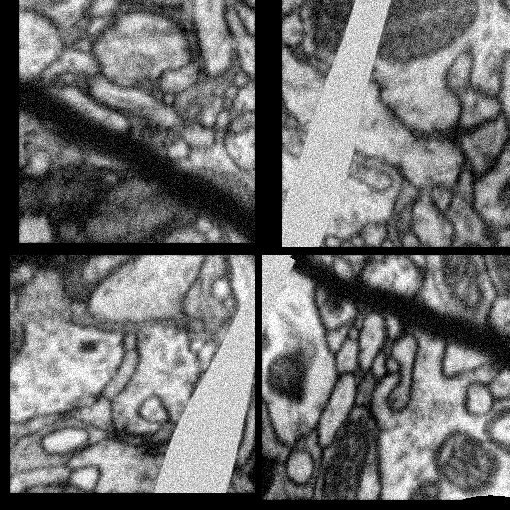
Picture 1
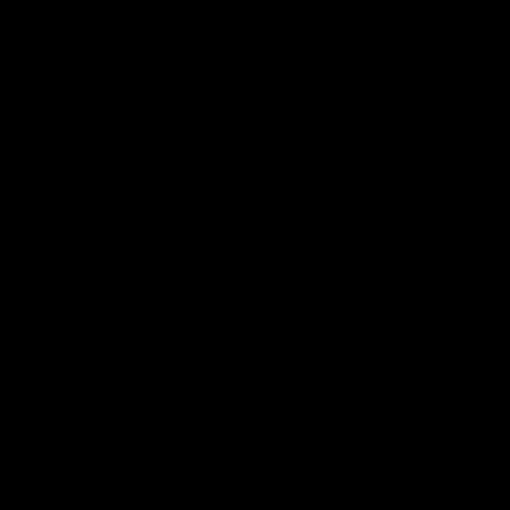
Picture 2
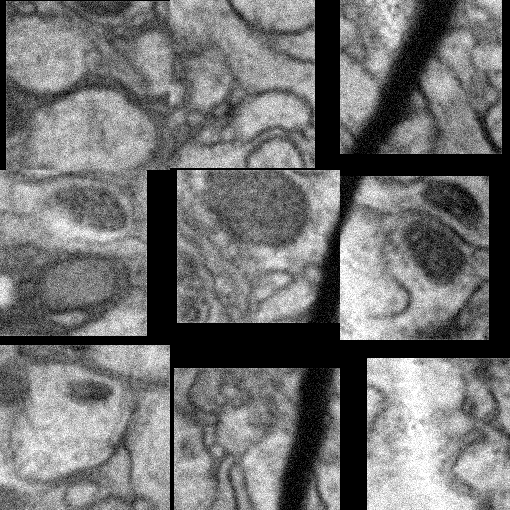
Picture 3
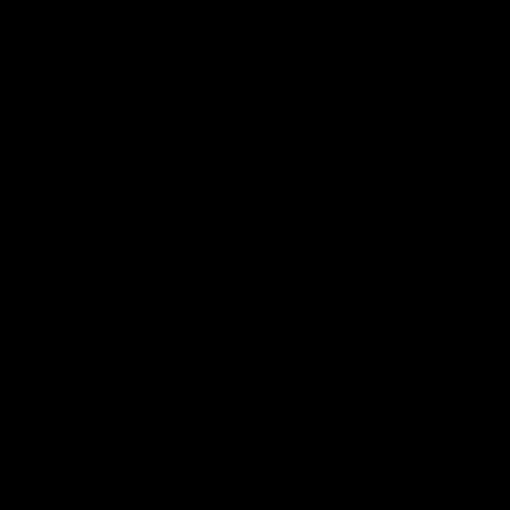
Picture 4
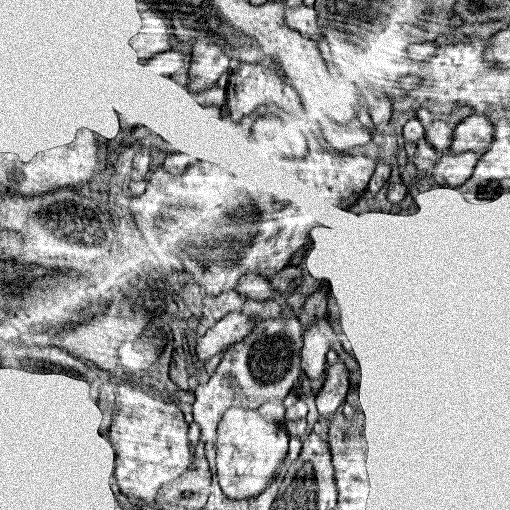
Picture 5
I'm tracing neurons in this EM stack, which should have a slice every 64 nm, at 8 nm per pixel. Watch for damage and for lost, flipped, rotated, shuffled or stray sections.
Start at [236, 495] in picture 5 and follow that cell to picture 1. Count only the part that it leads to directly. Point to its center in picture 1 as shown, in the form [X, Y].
[295, 380]

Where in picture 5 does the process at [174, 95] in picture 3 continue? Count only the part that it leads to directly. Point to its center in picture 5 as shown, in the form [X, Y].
[163, 65]

